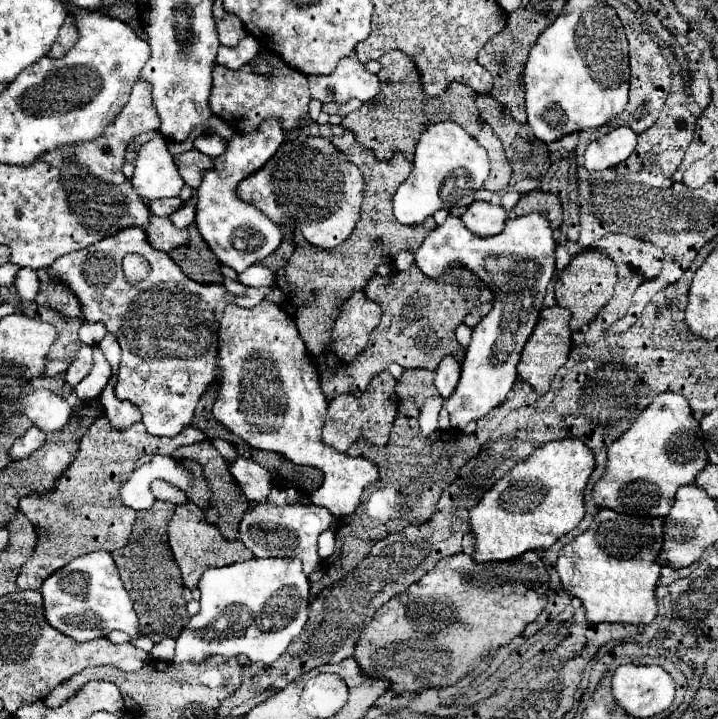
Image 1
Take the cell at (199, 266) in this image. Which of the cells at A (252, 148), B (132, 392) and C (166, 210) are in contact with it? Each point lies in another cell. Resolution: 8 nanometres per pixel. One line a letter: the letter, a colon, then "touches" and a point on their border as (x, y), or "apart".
A: touches (207, 244)
B: touches (188, 276)
C: apart

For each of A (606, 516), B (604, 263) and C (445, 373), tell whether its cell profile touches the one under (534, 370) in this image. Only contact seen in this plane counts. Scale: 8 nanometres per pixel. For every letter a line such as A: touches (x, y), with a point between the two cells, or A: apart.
A: apart
B: touches (570, 315)
C: apart

